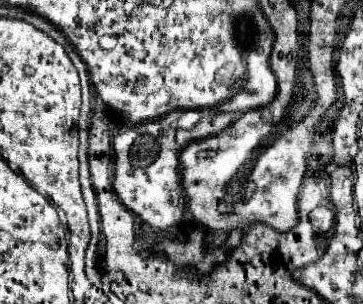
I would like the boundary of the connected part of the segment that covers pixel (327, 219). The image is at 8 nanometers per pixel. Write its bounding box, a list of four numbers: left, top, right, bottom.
[311,206,335,234]

